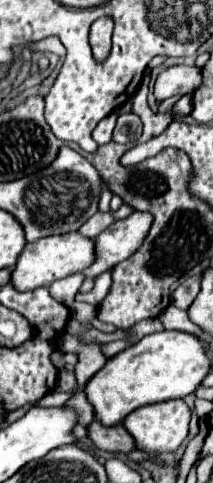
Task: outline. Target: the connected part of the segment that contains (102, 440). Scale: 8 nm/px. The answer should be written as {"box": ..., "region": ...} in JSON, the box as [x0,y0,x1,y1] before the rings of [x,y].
{"box":[89,420,137,454],"region":[[[97,420],[91,422],[89,426],[89,436],[95,442],[97,448],[107,450],[107,452],[121,452],[121,454],[129,454],[133,450],[137,450],[135,440],[131,438],[131,434],[119,424],[119,426],[103,426]]]}

